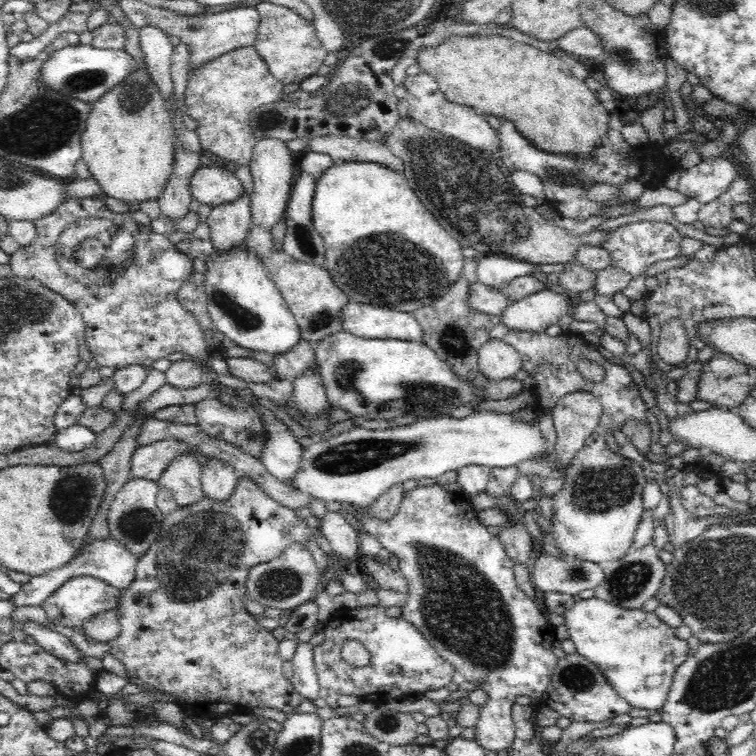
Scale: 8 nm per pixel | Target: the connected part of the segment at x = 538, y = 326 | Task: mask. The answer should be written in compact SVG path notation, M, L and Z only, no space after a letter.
M547 287L540 292L510 303L501 314L501 323L510 331L539 334L564 316L572 315L574 298L557 288Z

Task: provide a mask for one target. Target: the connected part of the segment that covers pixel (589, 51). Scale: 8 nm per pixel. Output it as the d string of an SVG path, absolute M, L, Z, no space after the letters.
M585 26L567 32L566 35L557 39L555 44L568 53L579 55L581 59L590 58L592 61L600 61L604 54L602 41L598 40L594 31Z

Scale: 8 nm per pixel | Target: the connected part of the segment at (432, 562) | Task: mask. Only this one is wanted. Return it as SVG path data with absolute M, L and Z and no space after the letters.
M434 484L431 486L416 487L405 494L403 502L398 508L398 512L390 518L390 520L380 520L372 518L367 514L367 508L363 508L362 516L360 516L361 528L360 532L368 532L375 536L382 544L382 547L388 549L394 554L394 559L398 563L398 570L408 581L409 591L407 592L408 600L401 608L401 615L426 637L426 640L437 650L437 654L441 656L448 664L453 666L453 670L460 672L466 678L466 686L475 687L484 690L488 695L486 704L479 708L478 720L475 724L475 741L486 748L486 750L507 750L512 744L515 737L515 722L511 717L512 708L515 707L518 696L530 697L532 701L540 699L548 690L548 684L552 682L558 658L553 653L553 642L556 640L556 627L550 624L544 613L538 608L538 605L526 596L526 593L518 588L512 566L514 564L507 556L499 535L492 535L477 517L477 511L469 504L466 496L452 492L446 492L440 486Z

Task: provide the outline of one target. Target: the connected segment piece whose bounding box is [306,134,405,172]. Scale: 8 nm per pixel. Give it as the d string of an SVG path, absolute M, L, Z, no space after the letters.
M329 134L310 137L306 149L328 154L335 162L376 162L402 172L405 168L405 161L398 158L384 141Z

